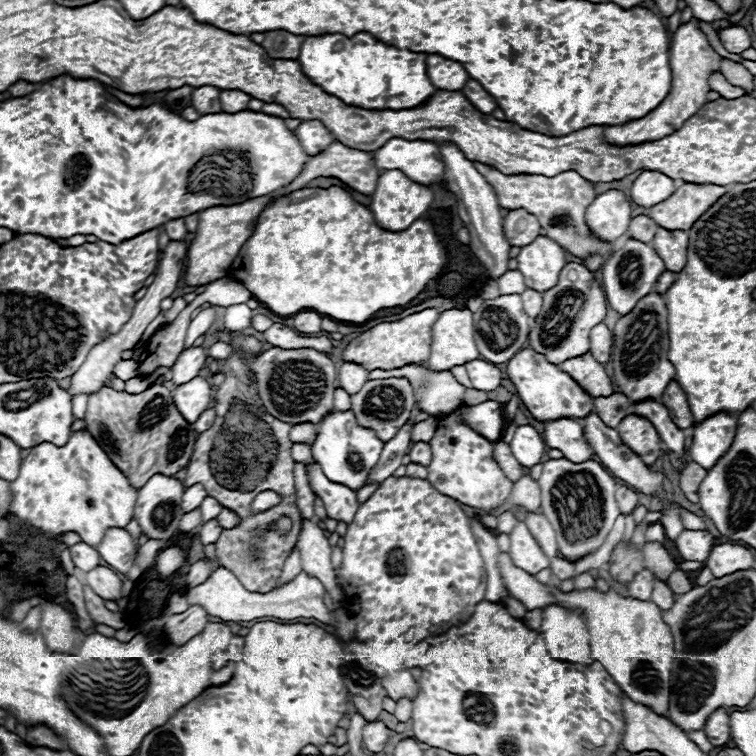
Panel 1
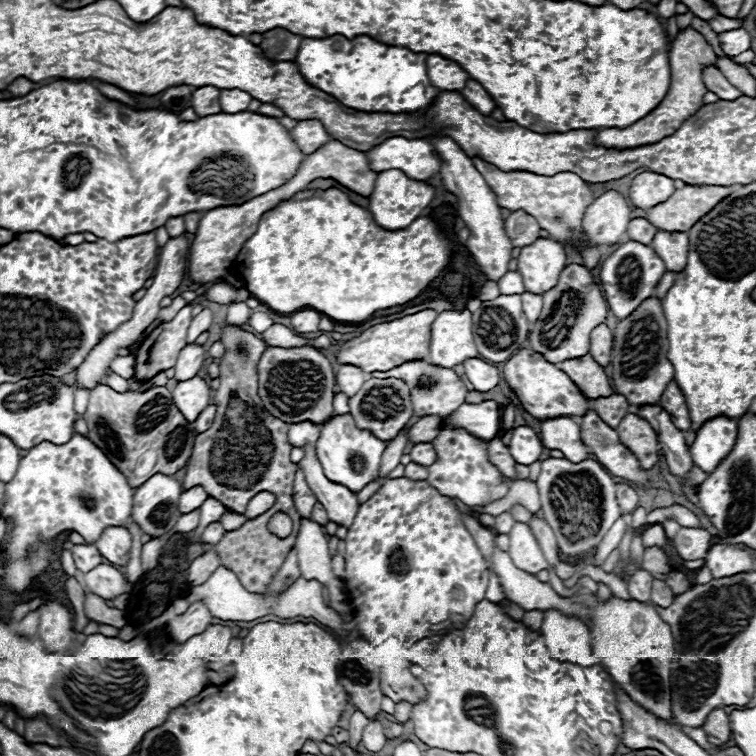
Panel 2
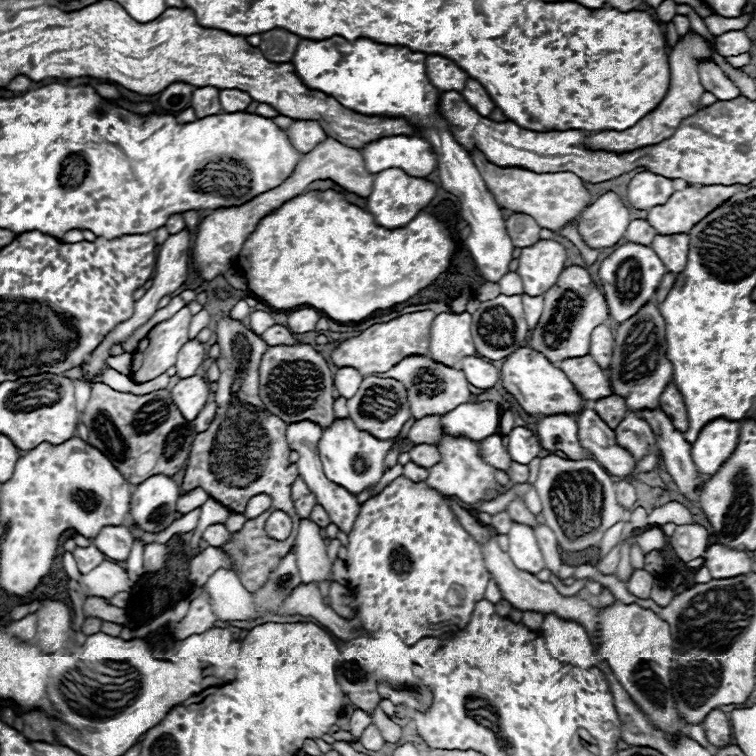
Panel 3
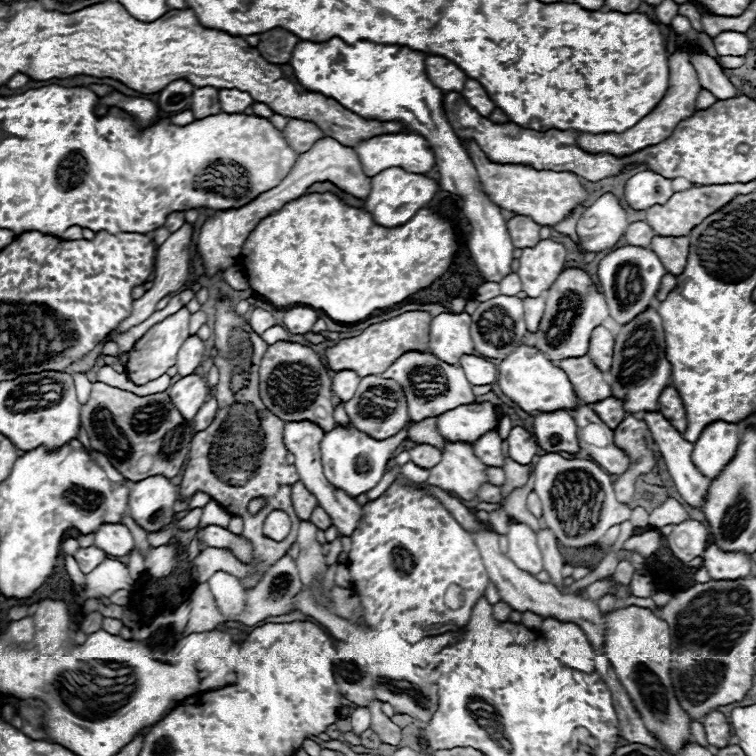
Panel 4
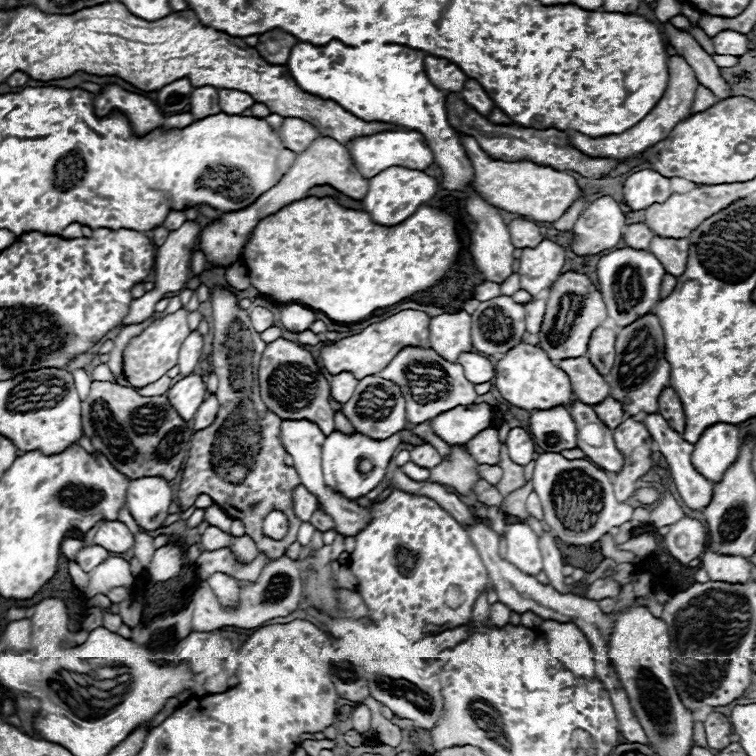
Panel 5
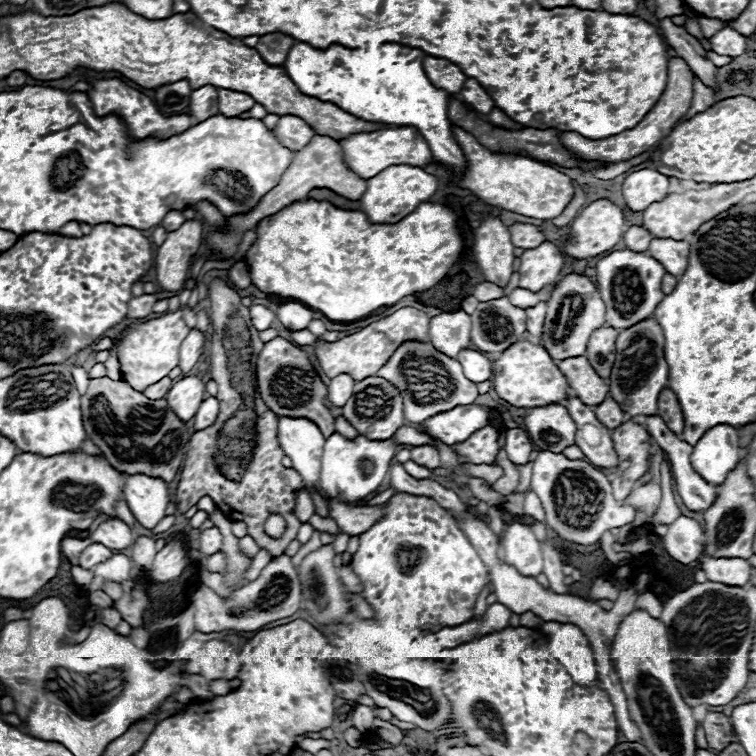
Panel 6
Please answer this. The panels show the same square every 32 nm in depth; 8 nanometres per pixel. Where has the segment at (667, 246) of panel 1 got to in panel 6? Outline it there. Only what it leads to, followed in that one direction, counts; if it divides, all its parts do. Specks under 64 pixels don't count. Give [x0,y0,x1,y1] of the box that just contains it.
[648,238,688,276]

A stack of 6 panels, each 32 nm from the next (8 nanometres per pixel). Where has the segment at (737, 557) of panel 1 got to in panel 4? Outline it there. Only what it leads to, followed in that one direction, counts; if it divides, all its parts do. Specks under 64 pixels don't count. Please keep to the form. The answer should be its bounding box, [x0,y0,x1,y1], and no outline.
[702,546,750,580]

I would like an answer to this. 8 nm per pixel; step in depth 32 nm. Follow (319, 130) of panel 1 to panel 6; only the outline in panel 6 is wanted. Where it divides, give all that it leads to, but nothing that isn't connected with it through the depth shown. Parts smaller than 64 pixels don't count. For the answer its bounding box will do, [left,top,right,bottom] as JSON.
[274,116,316,152]

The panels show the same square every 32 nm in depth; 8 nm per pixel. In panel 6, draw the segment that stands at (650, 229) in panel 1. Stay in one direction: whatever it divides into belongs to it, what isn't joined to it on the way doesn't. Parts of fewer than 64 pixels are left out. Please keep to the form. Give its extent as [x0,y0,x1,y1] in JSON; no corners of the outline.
[624,226,652,252]

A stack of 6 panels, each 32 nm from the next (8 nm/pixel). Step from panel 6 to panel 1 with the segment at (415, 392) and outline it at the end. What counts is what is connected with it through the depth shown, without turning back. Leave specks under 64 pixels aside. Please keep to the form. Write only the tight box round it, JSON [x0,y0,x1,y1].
[368,366,464,416]

